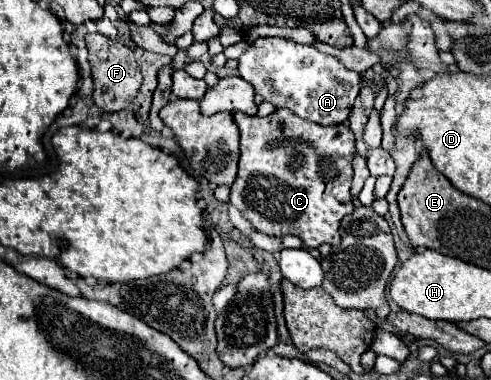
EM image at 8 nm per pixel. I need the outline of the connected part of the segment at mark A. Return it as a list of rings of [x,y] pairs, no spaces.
[[[259,37],[251,41],[239,57],[237,75],[249,81],[263,101],[275,107],[287,107],[295,115],[319,125],[343,123],[361,87],[361,75],[347,69],[337,57],[283,37]]]

